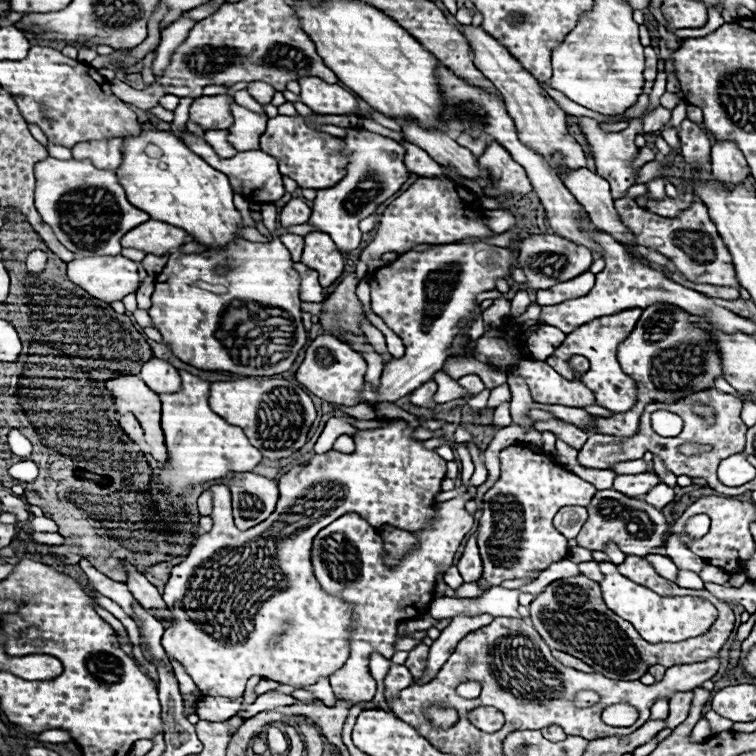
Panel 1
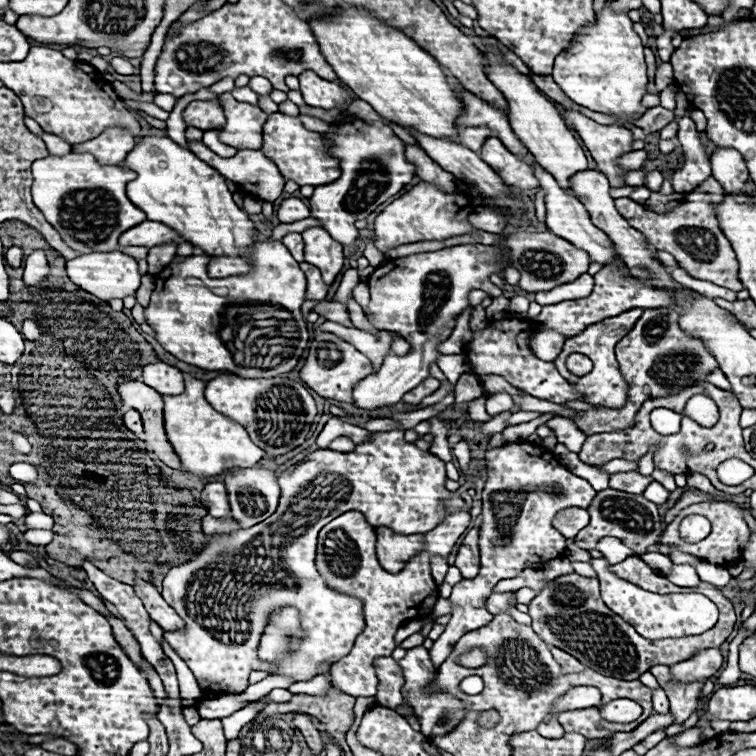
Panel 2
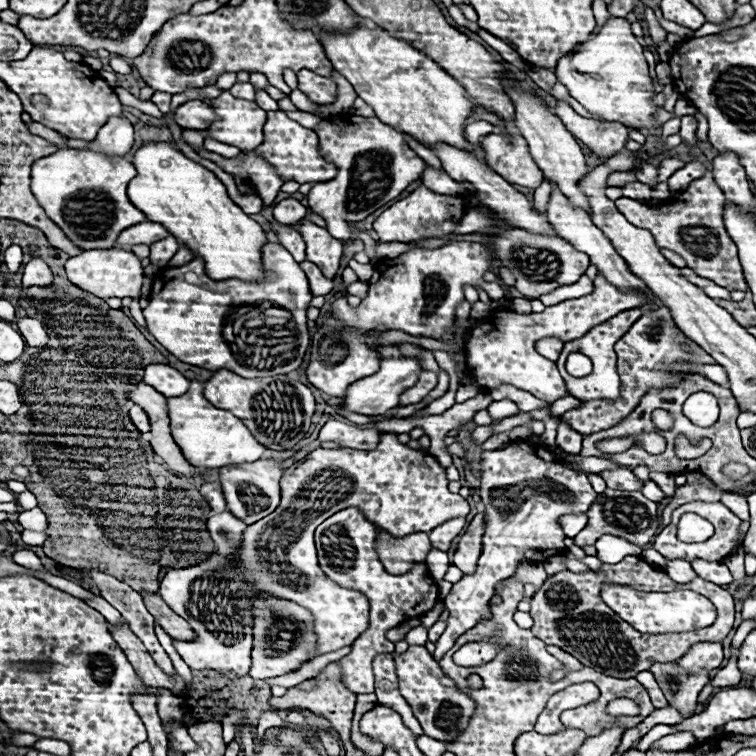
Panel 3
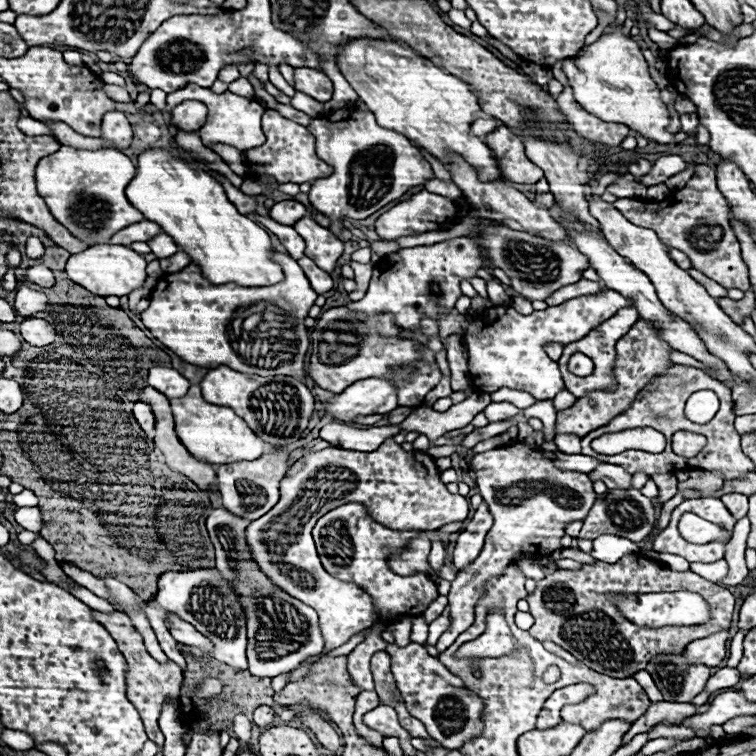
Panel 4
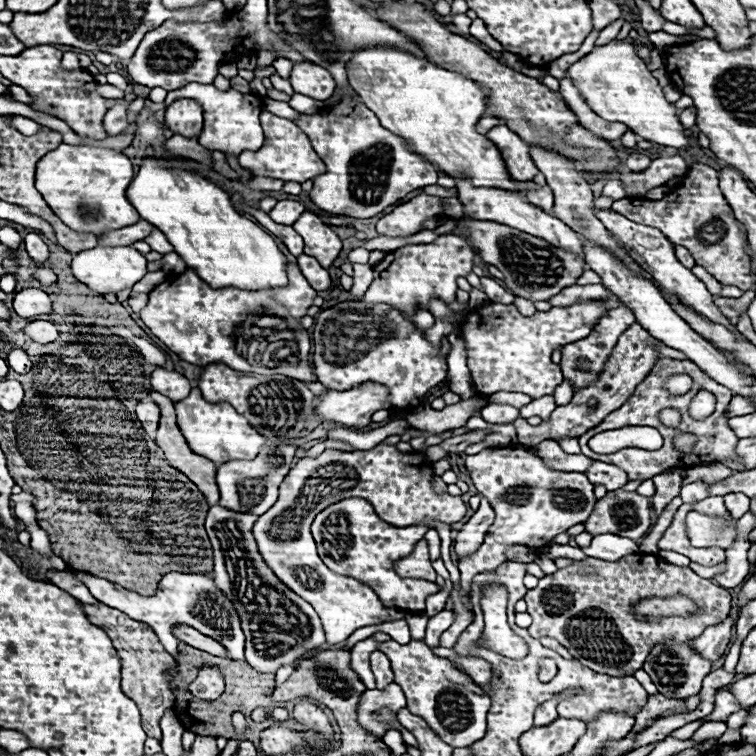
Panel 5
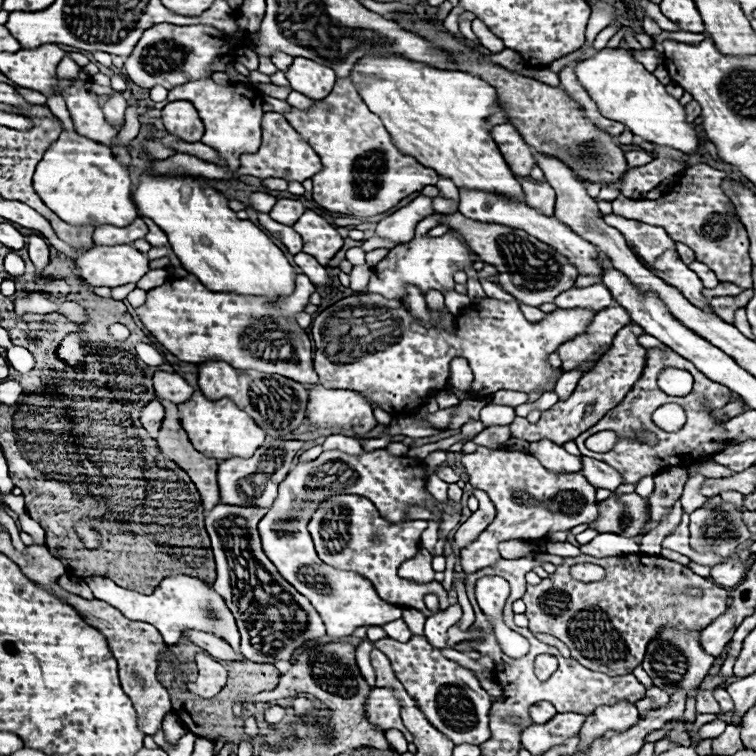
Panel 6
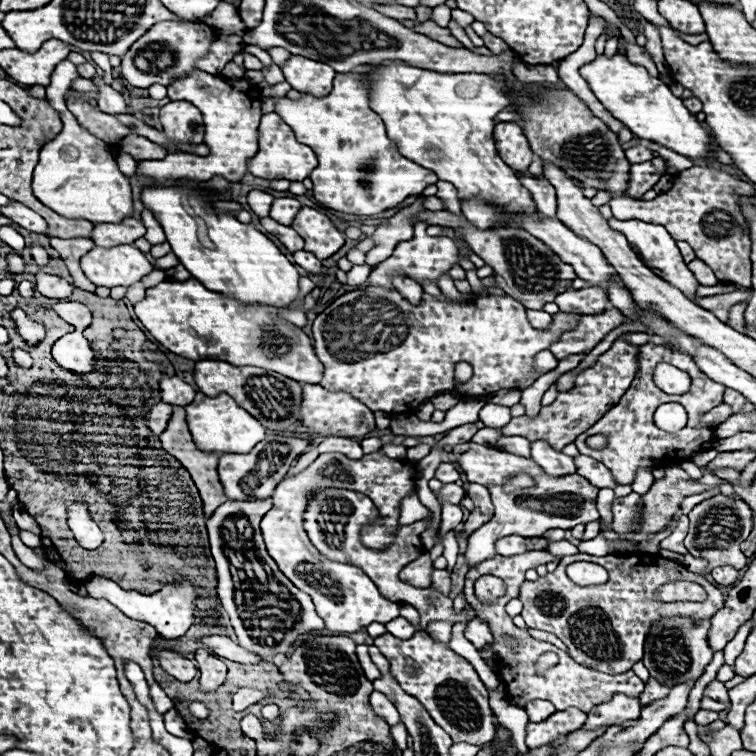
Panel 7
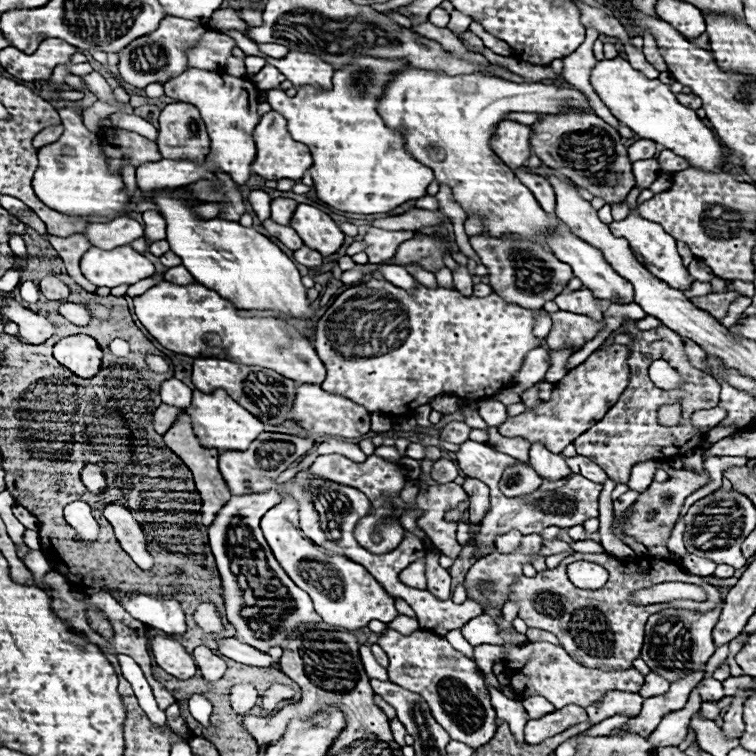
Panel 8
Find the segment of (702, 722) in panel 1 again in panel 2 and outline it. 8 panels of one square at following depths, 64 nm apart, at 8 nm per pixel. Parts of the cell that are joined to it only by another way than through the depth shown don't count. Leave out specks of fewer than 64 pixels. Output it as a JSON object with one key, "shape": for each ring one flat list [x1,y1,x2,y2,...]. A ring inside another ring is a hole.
{"shape":[[694,726,674,738,674,744,678,744,678,746,694,746,698,742,702,742,702,730,698,726]]}

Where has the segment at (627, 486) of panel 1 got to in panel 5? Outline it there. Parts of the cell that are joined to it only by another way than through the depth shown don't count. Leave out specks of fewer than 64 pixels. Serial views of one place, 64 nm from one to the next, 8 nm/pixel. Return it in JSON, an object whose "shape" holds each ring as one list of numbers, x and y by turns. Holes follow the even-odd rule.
{"shape":[[594,462,586,476,592,484,604,484,608,490,618,490,628,484,628,474,622,468,606,462]]}

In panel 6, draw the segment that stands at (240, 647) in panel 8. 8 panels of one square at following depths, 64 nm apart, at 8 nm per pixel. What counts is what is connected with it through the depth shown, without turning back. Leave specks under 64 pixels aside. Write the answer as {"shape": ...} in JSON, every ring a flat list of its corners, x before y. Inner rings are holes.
{"shape":[[184,630,184,634,192,644,200,646,202,650,206,650,210,656,218,658,218,660,244,660,242,654,234,654,234,650,218,636,214,634,206,634,200,630]]}

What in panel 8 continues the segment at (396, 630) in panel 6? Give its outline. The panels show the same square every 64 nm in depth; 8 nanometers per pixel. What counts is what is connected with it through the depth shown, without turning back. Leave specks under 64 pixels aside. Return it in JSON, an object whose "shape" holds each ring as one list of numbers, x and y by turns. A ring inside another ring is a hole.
{"shape":[[396,616,390,624,388,624,388,628,392,628,392,630,396,630,396,632,400,632,400,634,410,634,410,632,414,632,414,630,418,630,420,626,418,626,418,620,416,618,406,618,406,616]]}

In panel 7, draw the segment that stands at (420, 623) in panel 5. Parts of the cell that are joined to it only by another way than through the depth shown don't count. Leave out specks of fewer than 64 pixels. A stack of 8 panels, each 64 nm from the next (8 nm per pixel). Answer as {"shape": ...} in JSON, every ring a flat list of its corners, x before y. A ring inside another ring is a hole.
{"shape":[[402,604,400,606,400,616,404,616,416,630,422,630,422,626,420,626,420,614,410,604]]}

